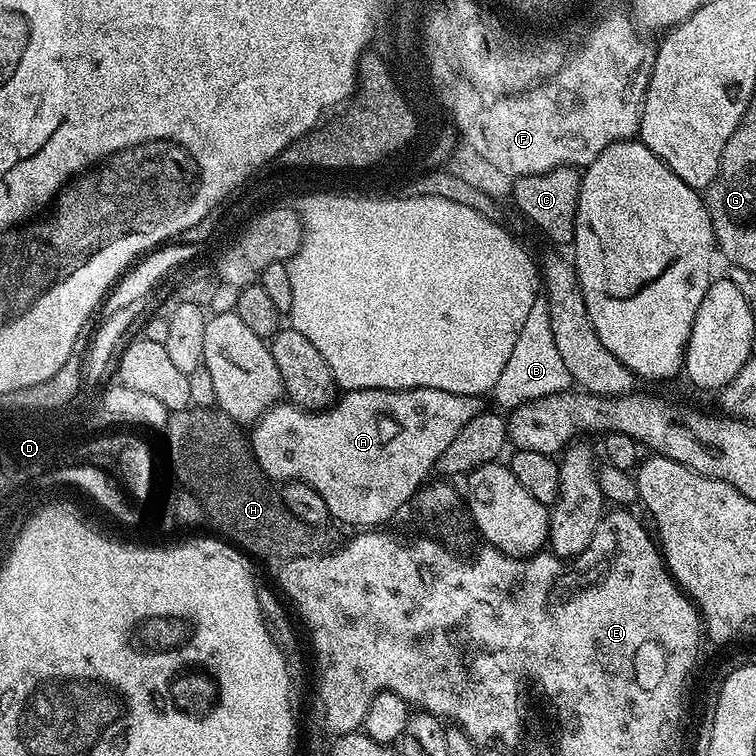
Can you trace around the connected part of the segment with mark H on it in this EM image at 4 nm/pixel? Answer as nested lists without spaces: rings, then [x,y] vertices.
[[[189,406],[172,414],[174,418],[168,435],[171,436],[172,451],[180,476],[184,476],[184,481],[196,488],[198,498],[206,506],[209,518],[216,520],[212,528],[223,539],[235,544],[241,552],[257,561],[260,559],[283,562],[294,558],[319,556],[327,549],[324,547],[328,544],[328,536],[322,532],[324,530],[297,518],[284,504],[281,493],[272,489],[275,488],[273,481],[269,480],[268,475],[258,466],[251,443],[245,439],[245,429],[234,418],[220,411],[219,407]]]

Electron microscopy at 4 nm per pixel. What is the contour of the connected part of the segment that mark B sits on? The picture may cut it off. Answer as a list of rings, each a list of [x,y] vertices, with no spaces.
[[[538,296],[533,306],[527,310],[526,320],[520,324],[518,339],[511,348],[509,361],[504,364],[502,376],[495,382],[492,398],[504,410],[511,410],[538,398],[552,396],[554,393],[569,391],[573,379],[560,357],[552,328],[550,327],[550,308],[547,297]]]

